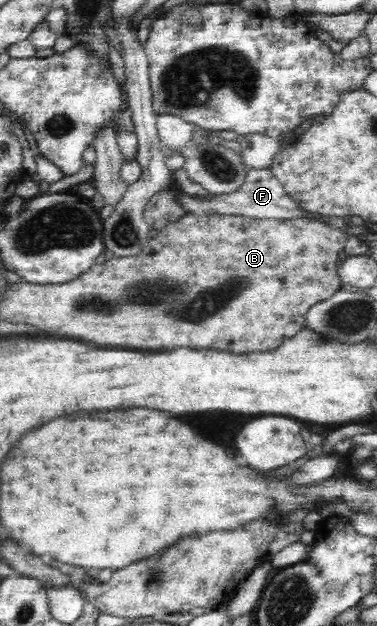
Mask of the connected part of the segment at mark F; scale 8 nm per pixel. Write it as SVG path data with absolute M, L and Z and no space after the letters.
M270 169L266 170L249 170L246 173L245 181L240 188L234 192L214 195L212 197L202 199L194 199L180 192L182 205L186 206L188 212L198 214L201 212L222 213L242 215L248 218L277 218L287 219L296 217L305 217L306 212L299 208L292 198L286 195L280 181L272 174Z

